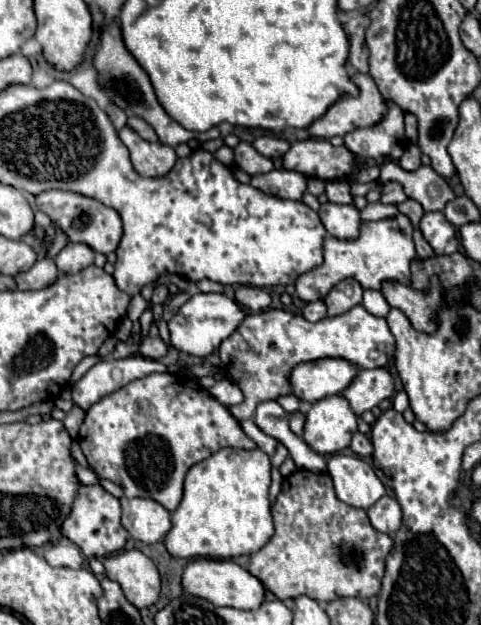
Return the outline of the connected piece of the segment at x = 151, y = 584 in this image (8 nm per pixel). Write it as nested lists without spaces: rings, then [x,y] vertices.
[[[137,549],[105,557],[105,575],[117,581],[123,595],[137,607],[149,607],[159,599],[159,571],[155,563]]]

